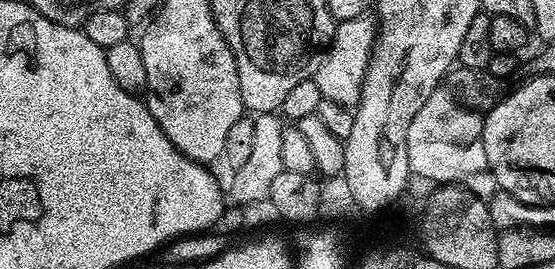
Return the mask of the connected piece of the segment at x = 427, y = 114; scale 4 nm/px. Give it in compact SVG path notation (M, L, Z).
M439 91L431 95L428 103L416 111L416 117L412 119L406 135L406 147L408 149L408 167L411 178L422 181L434 181L439 185L463 185L476 196L489 199L499 192L496 183L496 175L488 167L488 155L484 152L484 139L482 138L482 117L472 109L465 109L458 105L450 97L449 93Z

